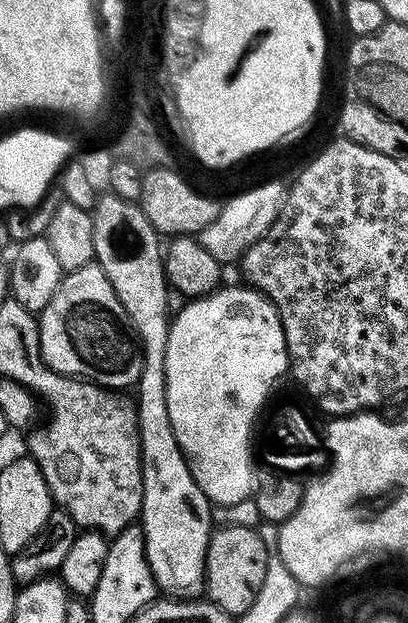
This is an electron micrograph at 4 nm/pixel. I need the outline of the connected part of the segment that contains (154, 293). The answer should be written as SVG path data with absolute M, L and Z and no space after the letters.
M107 191L96 200L93 219L95 261L105 271L117 299L127 312L128 322L143 350L143 370L137 382L139 415L139 453L143 456L143 511L141 524L145 555L153 571L156 590L171 599L199 599L207 583L207 548L211 542L212 502L195 481L169 423L165 351L169 339L167 293L169 286L163 270L160 234L145 219L134 201L126 201Z

